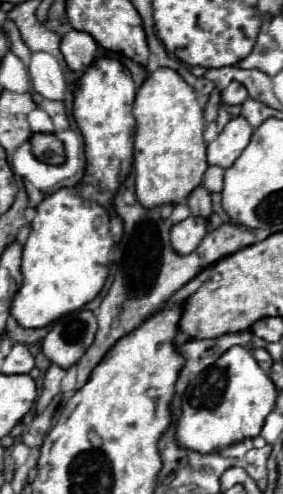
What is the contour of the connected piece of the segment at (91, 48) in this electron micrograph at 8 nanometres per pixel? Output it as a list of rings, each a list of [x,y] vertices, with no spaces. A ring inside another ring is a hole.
[[[71,29],[61,37],[61,53],[71,71],[83,73],[97,57],[97,43],[89,33]]]

